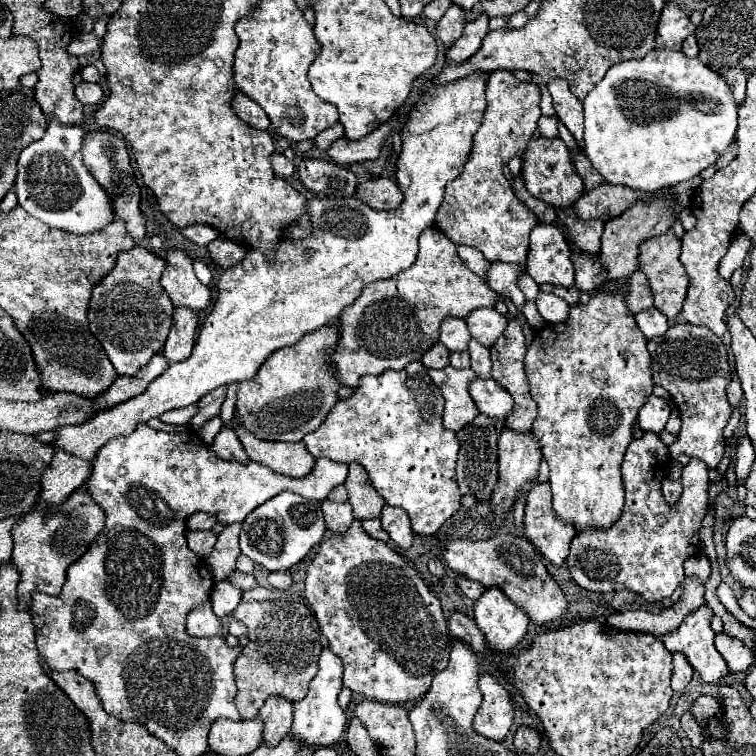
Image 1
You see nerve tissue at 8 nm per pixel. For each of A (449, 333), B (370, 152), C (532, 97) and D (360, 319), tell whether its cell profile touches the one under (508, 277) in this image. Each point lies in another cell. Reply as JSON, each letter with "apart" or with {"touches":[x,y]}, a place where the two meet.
{"A":"apart","B":"apart","C":{"touches":[508,262]},"D":{"touches":[492,288]}}

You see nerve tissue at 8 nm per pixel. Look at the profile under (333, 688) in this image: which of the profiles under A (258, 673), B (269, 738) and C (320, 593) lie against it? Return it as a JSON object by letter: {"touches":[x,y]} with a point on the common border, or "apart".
{"A":{"touches":[311,679]},"B":{"touches":[292,719]},"C":{"touches":[342,664]}}

